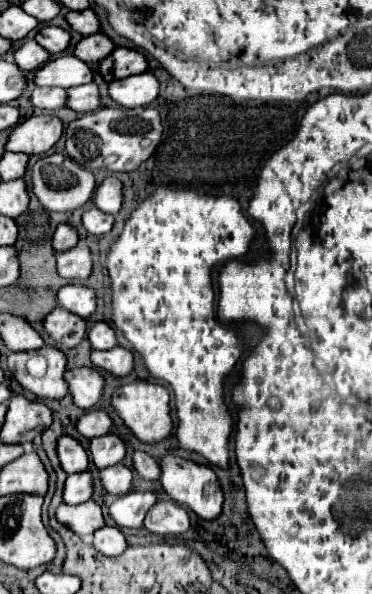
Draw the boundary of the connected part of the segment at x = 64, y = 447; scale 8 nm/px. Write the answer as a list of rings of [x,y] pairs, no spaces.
[[[59,436],[57,440],[57,456],[61,462],[61,468],[67,474],[75,474],[75,472],[85,472],[89,466],[89,456],[83,450],[83,446],[71,438],[71,436]]]

